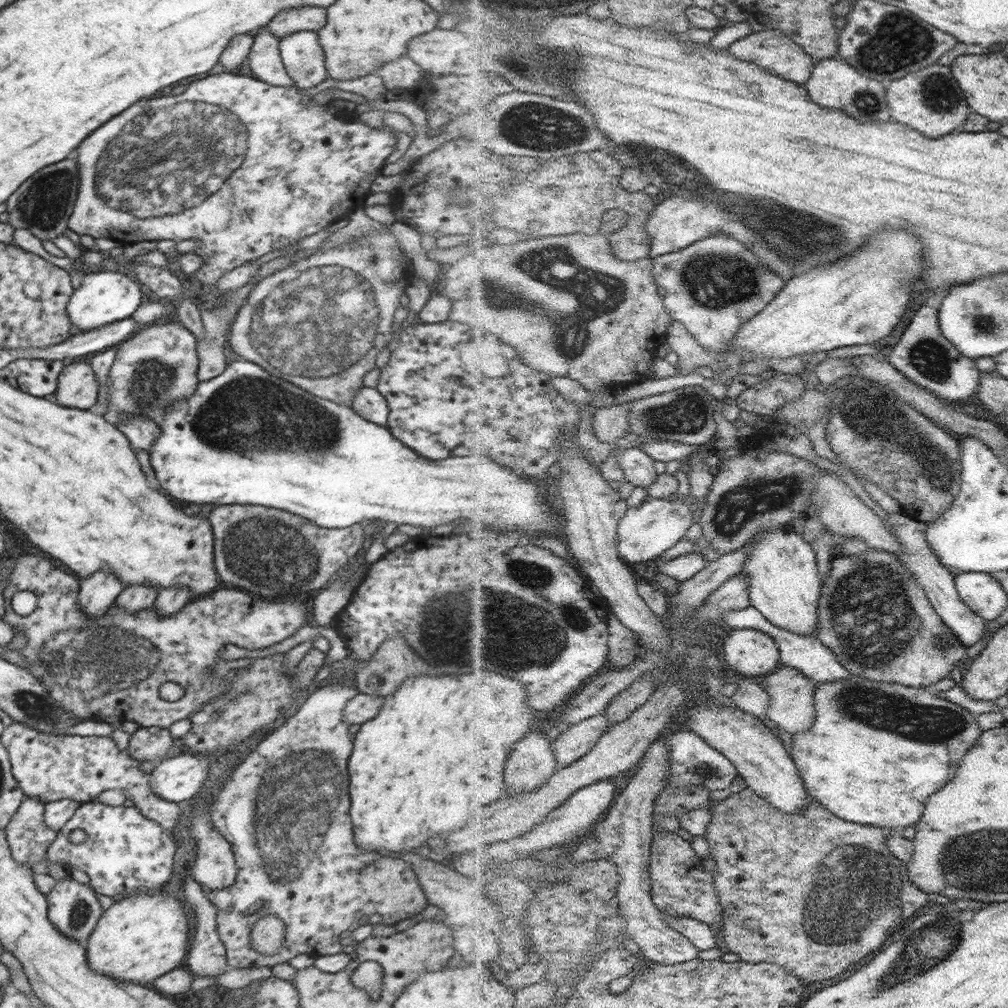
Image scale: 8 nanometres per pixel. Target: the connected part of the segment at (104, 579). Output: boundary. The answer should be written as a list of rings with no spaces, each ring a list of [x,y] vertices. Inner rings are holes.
[[[100,569],[88,578],[81,579],[79,583],[77,603],[91,618],[101,617],[125,587],[108,569]]]

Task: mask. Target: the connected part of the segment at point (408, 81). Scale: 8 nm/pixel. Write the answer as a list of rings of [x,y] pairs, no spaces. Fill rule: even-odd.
[[[402,56],[400,60],[392,60],[388,64],[382,64],[375,72],[388,89],[400,88],[401,90],[414,87],[414,84],[422,78],[424,70],[414,64],[408,56]]]

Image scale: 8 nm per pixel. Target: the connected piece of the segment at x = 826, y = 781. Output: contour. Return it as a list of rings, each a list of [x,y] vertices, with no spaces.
[[[858,674],[818,684],[817,707],[814,729],[794,735],[790,750],[807,783],[808,793],[846,820],[894,828],[897,832],[919,822],[927,800],[952,780],[960,764],[958,760],[963,760],[975,747],[983,732],[975,714],[941,698],[930,688],[882,682]]]

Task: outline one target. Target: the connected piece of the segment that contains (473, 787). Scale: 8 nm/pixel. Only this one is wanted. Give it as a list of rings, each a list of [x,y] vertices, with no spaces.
[[[468,672],[468,674],[460,674],[460,676],[414,675],[406,678],[406,680],[404,680],[404,682],[396,689],[394,694],[389,694],[385,697],[385,701],[383,702],[382,708],[378,711],[376,718],[372,718],[362,724],[360,730],[354,735],[353,750],[347,763],[347,771],[349,774],[349,801],[351,802],[351,805],[349,806],[349,816],[350,821],[353,823],[353,835],[357,848],[360,848],[362,852],[367,853],[378,852],[382,854],[392,854],[392,852],[394,852],[394,854],[400,854],[400,852],[415,851],[418,846],[426,844],[426,840],[428,840],[430,836],[434,836],[434,834],[446,834],[446,832],[452,832],[452,830],[458,831],[462,826],[464,826],[462,830],[466,831],[465,824],[468,823],[470,814],[476,814],[476,810],[482,810],[482,814],[484,814],[484,810],[488,808],[488,804],[498,802],[498,800],[503,798],[506,792],[508,792],[507,778],[506,774],[504,774],[504,770],[507,770],[507,764],[510,762],[512,751],[514,751],[516,745],[520,744],[521,741],[524,741],[524,738],[526,738],[528,733],[535,728],[535,723],[537,722],[536,710],[530,702],[531,697],[528,685],[522,684],[522,682],[516,680],[516,678],[508,678],[508,676],[504,676],[504,674],[494,674],[494,672]]]

